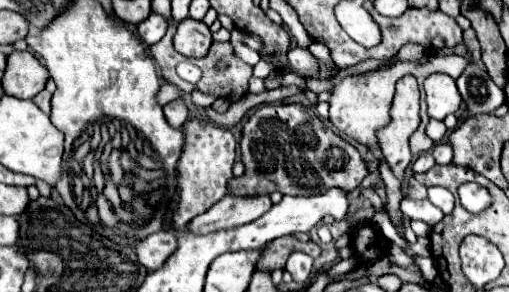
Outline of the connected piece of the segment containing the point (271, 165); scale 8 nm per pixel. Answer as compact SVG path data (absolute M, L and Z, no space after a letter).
M300 103L290 105L262 105L254 111L254 115L242 127L240 139L240 161L244 163L246 171L242 177L230 179L228 195L242 195L242 197L256 197L256 195L270 195L272 191L280 191L282 195L316 195L324 193L330 187L344 187L346 191L356 189L362 179L368 175L366 163L360 157L358 149L328 129L310 107Z

